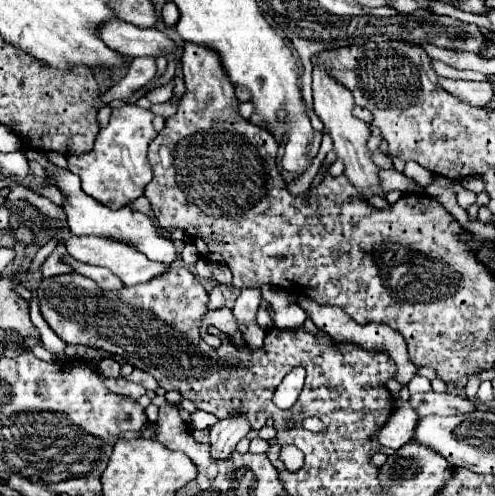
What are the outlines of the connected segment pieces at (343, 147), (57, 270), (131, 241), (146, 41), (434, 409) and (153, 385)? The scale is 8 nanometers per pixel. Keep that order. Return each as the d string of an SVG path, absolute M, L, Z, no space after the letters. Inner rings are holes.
M312 57L312 61L314 61L314 71L312 71L312 79L314 79L314 83L312 83L314 111L320 117L320 121L324 123L324 127L330 129L330 137L334 141L334 149L338 153L338 159L342 159L344 165L346 165L344 175L358 189L362 199L370 199L372 195L384 197L384 193L380 189L380 179L378 179L378 167L372 163L372 159L368 155L368 147L366 147L366 139L370 137L368 123L352 117L352 107L354 107L352 93L346 87L342 87L340 83L336 83L326 73L326 69L316 61L316 57Z
M58 245L58 247L54 249L54 253L42 263L42 269L40 269L40 271L42 271L44 277L60 275L60 273L72 273L72 267L60 263L60 255L64 255L64 253L66 253L66 249L64 249L62 245Z
M48 165L46 167L46 179L56 185L62 195L66 197L66 203L62 203L66 215L68 215L68 227L72 233L76 235L98 235L98 237L112 237L112 239L118 239L118 241L124 241L128 243L130 247L134 249L140 249L146 257L150 259L164 259L164 263L174 263L178 259L176 255L176 249L172 245L172 241L168 239L162 239L158 237L156 229L152 227L152 221L140 213L140 211L134 211L130 207L124 207L124 209L118 209L118 211L112 211L108 207L104 207L102 203L98 203L96 199L88 197L82 187L80 187L80 177L76 177L74 173L70 173L68 169L60 169L56 165Z
M110 21L100 29L100 39L110 47L116 49L122 57L160 57L160 55L170 55L176 49L176 43L168 39L162 31L158 29L140 29L132 23L126 21Z
M416 393L410 403L414 405L414 409L418 411L420 417L426 415L454 415L454 413L470 413L476 409L476 403L460 397L460 395L452 395L452 393Z
M135 368L132 372L132 382L144 386L150 399L156 396L155 390L158 388L158 383L149 373Z

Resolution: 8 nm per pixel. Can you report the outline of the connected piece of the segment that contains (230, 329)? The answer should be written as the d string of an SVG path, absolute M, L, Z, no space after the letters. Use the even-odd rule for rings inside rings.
M222 307L222 309L216 309L216 311L208 311L204 317L202 317L202 325L214 325L218 327L222 333L226 335L232 335L234 331L238 331L238 325L234 321L234 315L230 309Z

